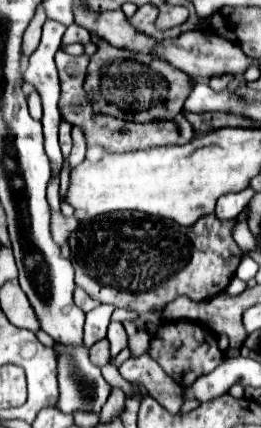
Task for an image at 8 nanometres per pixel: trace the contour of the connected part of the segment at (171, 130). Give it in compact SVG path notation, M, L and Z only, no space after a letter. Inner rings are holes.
M59 49L55 55L55 63L57 63L57 71L59 71L59 81L61 81L61 99L59 99L61 115L71 125L79 125L85 131L87 145L99 145L99 147L107 147L113 151L131 151L131 149L147 149L147 147L175 145L177 143L179 133L171 121L133 123L133 121L103 115L103 113L95 113L93 105L83 89L83 79L87 75L87 65L89 65L87 55L75 57L75 55L67 55L63 49Z

